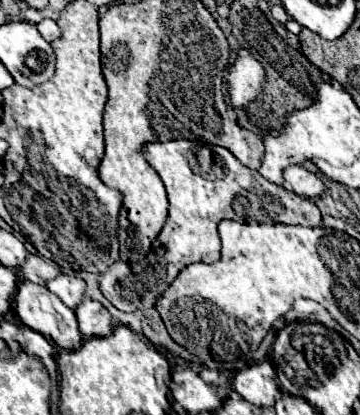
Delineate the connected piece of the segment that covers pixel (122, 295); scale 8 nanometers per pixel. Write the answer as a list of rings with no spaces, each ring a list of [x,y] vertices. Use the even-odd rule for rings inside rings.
[[[189,141],[147,143],[143,147],[143,155],[147,163],[159,173],[161,181],[165,183],[165,189],[169,195],[169,217],[163,231],[151,245],[151,253],[153,253],[151,263],[143,265],[141,271],[135,271],[131,267],[129,273],[125,273],[125,263],[119,263],[119,265],[115,263],[111,265],[109,275],[105,275],[105,281],[107,283],[111,281],[111,285],[105,285],[105,293],[109,295],[109,299],[113,299],[113,303],[117,303],[117,309],[123,309],[123,311],[151,309],[157,305],[163,291],[171,285],[171,281],[175,281],[175,277],[185,265],[199,263],[199,261],[203,263],[219,261],[221,241],[219,241],[217,225],[223,219],[235,219],[235,221],[255,219],[257,223],[321,227],[321,212],[313,201],[297,197],[285,187],[277,187],[265,181],[257,171],[241,165],[223,147],[213,147],[213,165],[209,167],[213,173],[201,173],[207,167],[203,167],[195,155],[189,155],[193,153],[193,143],[185,155],[183,155],[185,151],[183,143],[189,143]],[[193,167],[199,167],[199,173],[195,173]]]

